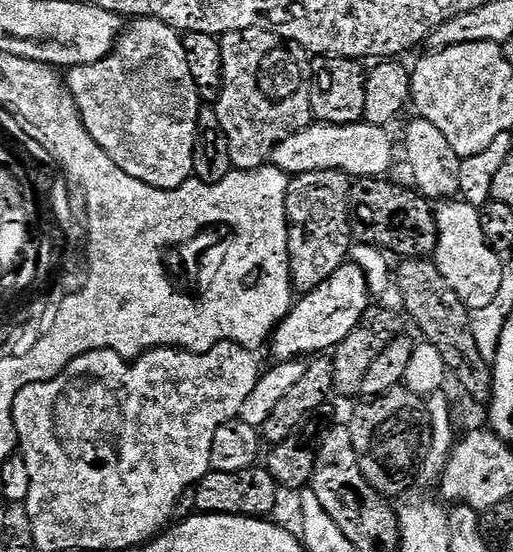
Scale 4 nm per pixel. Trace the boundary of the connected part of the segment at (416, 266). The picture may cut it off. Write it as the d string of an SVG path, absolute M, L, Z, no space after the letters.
M406 258L396 268L396 292L402 298L404 312L414 319L414 324L423 332L425 343L436 346L440 350L440 358L444 358L447 369L453 379L480 406L490 403L494 395L494 374L491 365L476 350L476 338L470 325L471 311L456 298L456 290L444 282L440 270L430 258Z

